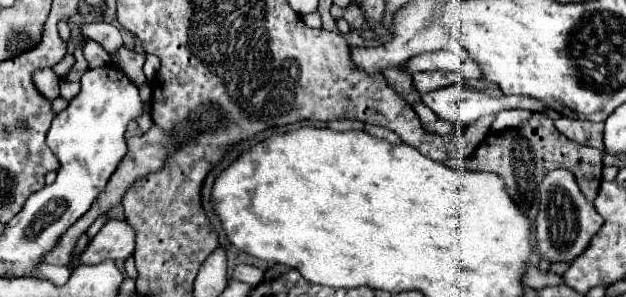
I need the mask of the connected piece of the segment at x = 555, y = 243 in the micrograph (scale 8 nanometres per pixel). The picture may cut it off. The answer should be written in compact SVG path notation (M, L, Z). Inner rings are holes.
M566 169L550 171L540 185L540 209L536 215L536 255L540 253L542 259L552 263L570 263L588 247L590 239L598 233L600 227L602 217L594 209L594 203L582 195L574 175L570 175Z

